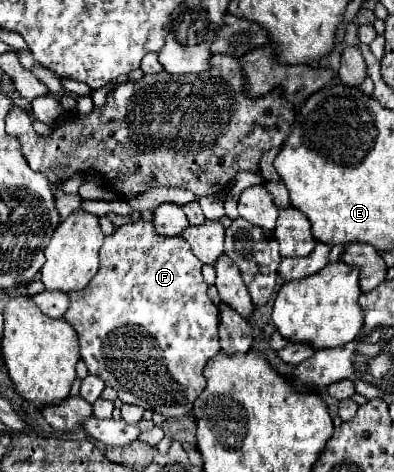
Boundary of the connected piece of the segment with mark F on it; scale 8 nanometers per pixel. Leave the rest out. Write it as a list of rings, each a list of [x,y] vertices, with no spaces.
[[[134,221],[134,223],[126,223],[122,227],[116,229],[114,235],[106,237],[102,249],[100,249],[100,269],[96,273],[96,277],[80,291],[70,291],[68,297],[70,297],[70,307],[68,311],[64,313],[64,319],[74,327],[74,331],[78,333],[78,339],[80,339],[80,357],[84,359],[88,371],[92,375],[102,375],[104,369],[108,369],[108,361],[112,361],[112,367],[116,369],[114,371],[114,377],[106,373],[106,379],[110,381],[108,385],[114,385],[112,389],[116,389],[118,393],[118,399],[122,403],[130,403],[130,405],[138,405],[142,409],[150,409],[150,411],[156,411],[156,413],[162,413],[162,415],[168,415],[168,417],[182,417],[186,413],[192,411],[194,407],[194,401],[198,399],[198,395],[204,391],[206,387],[206,379],[202,375],[202,369],[204,365],[220,351],[220,339],[218,339],[218,325],[220,325],[220,311],[218,311],[218,305],[214,305],[208,295],[206,295],[206,289],[208,285],[204,283],[202,279],[202,263],[194,257],[194,253],[190,251],[190,247],[186,245],[186,241],[182,237],[164,237],[164,235],[156,235],[154,231],[154,225],[150,221]]]

